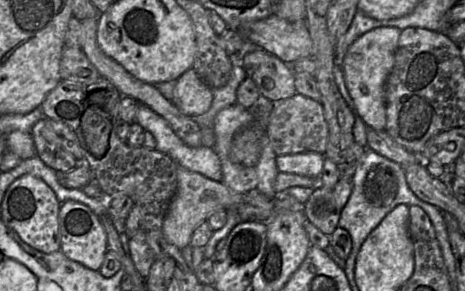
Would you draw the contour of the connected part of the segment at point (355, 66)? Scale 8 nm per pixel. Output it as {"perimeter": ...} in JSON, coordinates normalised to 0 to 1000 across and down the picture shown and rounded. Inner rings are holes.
{"perimeter":[[[852,93],[800,100],[753,155],[738,203],[740,268],[763,361],[763,385],[789,436],[809,450],[830,440],[830,282],[847,223],[862,107]]]}

